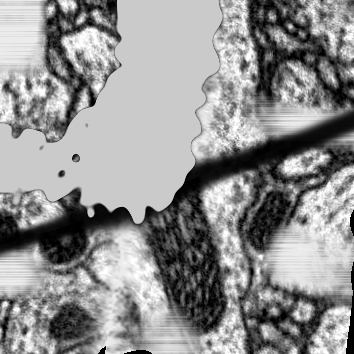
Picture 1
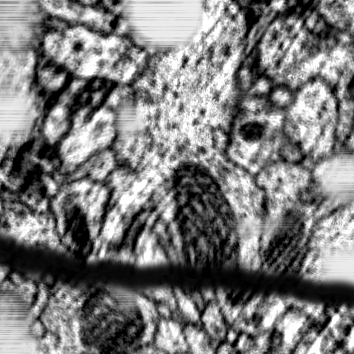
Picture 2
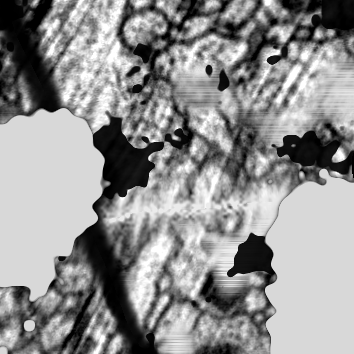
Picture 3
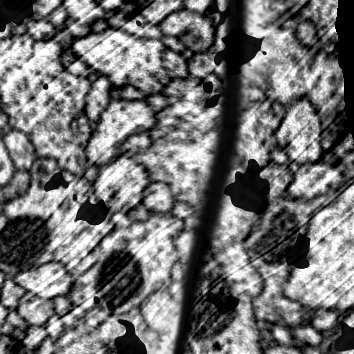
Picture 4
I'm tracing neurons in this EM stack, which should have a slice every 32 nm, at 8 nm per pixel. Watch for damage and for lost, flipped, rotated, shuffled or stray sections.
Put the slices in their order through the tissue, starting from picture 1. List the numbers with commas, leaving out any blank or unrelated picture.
1, 4, 3, 2

